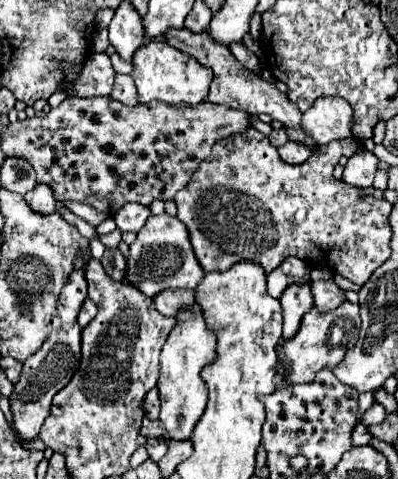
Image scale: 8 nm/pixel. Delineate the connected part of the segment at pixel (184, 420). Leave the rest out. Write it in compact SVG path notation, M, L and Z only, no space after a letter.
M197 302L189 308L181 308L181 312L177 312L175 318L177 324L161 350L161 376L157 388L161 396L161 422L169 438L187 440L199 416L205 412L207 388L201 380L201 370L205 368L205 364L211 364L215 360L217 334L213 334L213 330L205 324L201 306Z

